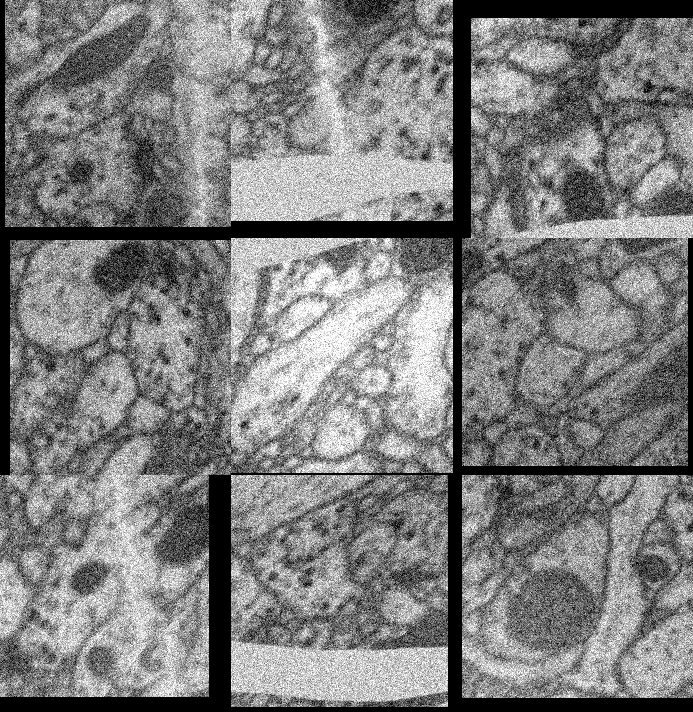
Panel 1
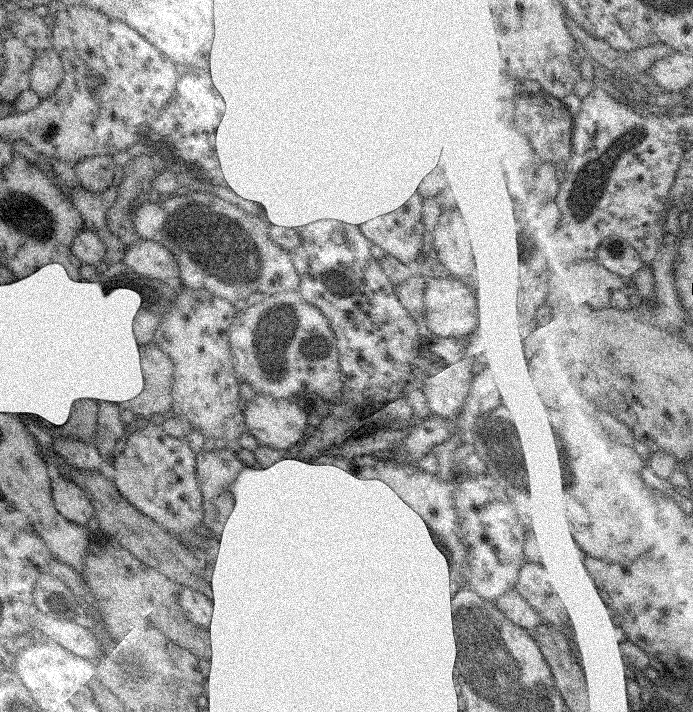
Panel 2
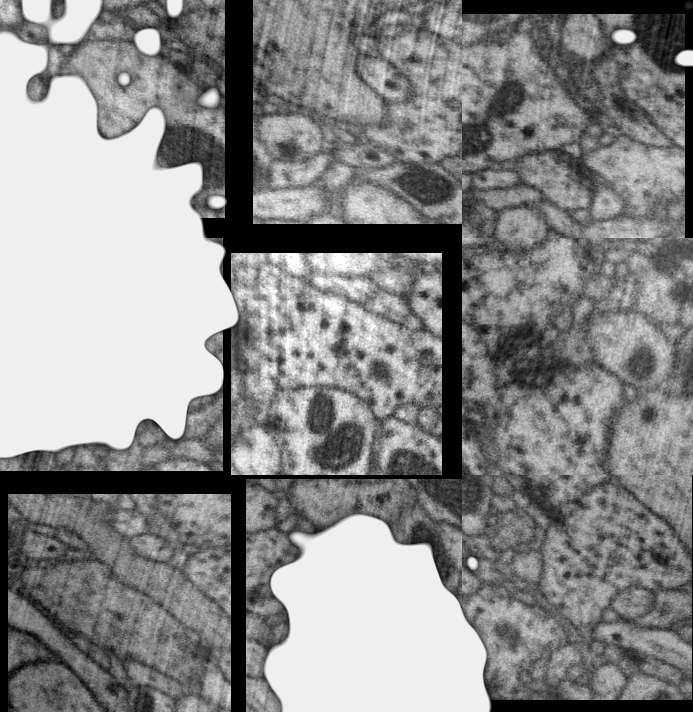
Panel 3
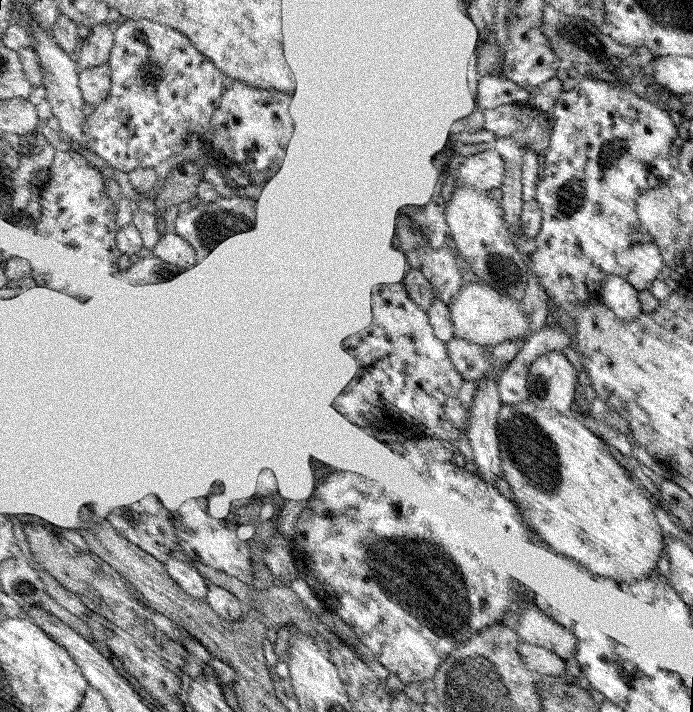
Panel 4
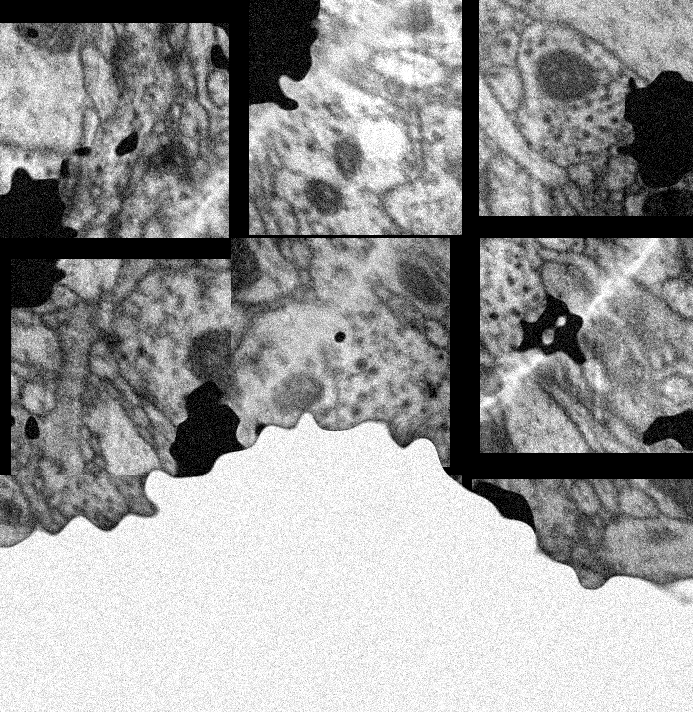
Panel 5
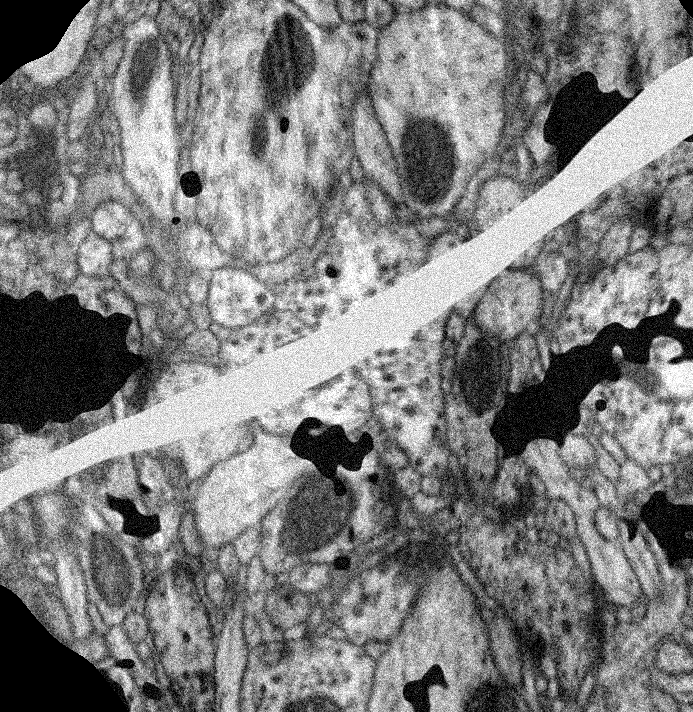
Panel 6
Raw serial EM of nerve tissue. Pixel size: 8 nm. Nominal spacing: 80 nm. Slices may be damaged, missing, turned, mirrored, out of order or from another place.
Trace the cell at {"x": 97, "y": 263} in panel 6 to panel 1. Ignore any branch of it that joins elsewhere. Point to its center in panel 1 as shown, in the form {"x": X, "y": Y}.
{"x": 479, "y": 565}

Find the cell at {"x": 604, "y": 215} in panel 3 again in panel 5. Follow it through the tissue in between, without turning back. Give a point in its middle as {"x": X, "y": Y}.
{"x": 219, "y": 90}

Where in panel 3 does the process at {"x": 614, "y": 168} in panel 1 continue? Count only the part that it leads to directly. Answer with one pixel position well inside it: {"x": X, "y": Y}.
{"x": 560, "y": 177}

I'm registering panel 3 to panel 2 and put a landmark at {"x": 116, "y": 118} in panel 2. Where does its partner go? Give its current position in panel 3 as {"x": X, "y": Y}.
{"x": 578, "y": 543}

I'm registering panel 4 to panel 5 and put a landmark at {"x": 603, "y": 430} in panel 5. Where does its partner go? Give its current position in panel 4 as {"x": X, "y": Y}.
{"x": 112, "y": 675}

